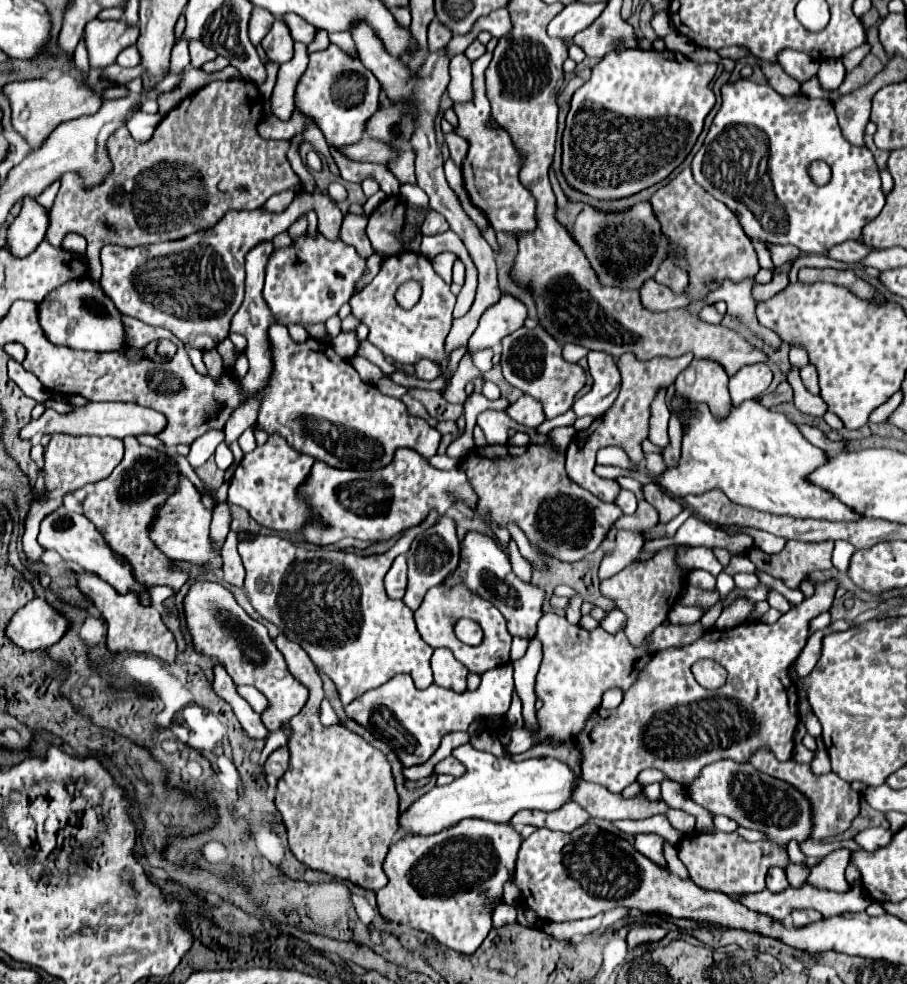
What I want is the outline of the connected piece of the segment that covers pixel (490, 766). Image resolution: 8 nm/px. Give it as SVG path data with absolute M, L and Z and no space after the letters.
M470 743L456 747L452 755L466 767L466 773L450 785L430 789L398 815L398 827L406 829L408 835L434 835L454 827L466 817L508 823L510 817L522 809L554 811L570 801L570 789L576 781L576 775L568 769L568 765L552 757L532 757L524 761L504 757L496 759L490 753L476 751Z

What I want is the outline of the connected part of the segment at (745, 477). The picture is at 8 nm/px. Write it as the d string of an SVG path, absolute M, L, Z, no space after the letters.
M744 401L740 407L732 407L726 419L714 419L708 407L700 405L694 417L686 419L680 463L676 469L672 467L654 475L654 481L680 499L690 493L700 495L720 489L730 501L772 515L826 521L864 519L862 513L840 503L836 495L808 481L808 477L826 463L826 451L812 445L782 413L774 413L758 401Z

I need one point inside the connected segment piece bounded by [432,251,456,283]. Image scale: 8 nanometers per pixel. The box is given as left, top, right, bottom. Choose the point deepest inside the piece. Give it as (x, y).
(442, 263)

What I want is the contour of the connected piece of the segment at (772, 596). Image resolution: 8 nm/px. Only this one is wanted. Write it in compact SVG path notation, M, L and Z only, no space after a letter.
M770 591L768 593L768 603L770 603L770 607L774 607L774 609L778 609L780 613L786 613L788 611L788 599L784 597L784 595L780 595L778 591Z

